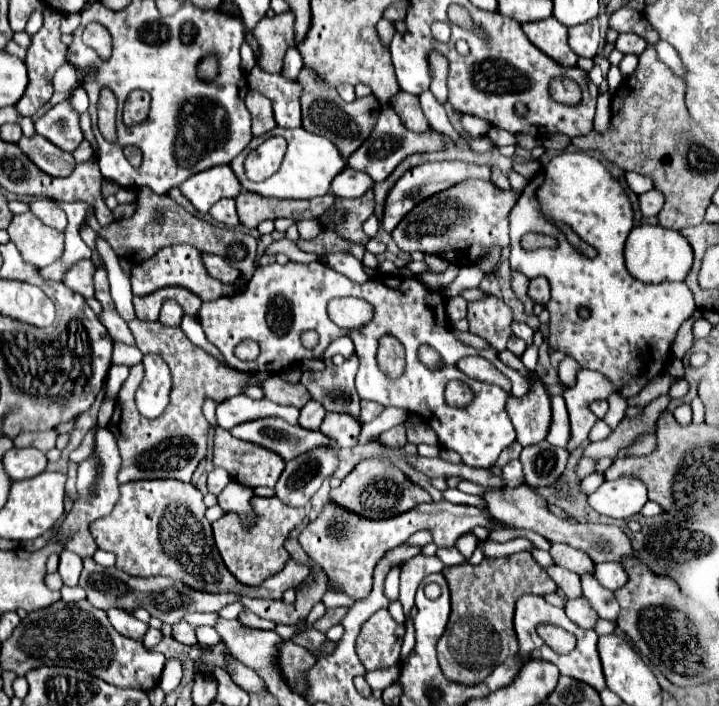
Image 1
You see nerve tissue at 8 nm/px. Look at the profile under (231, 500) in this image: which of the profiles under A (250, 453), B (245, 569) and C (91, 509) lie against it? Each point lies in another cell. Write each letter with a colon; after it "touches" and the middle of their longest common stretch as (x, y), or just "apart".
A: touches (243, 483)
B: touches (239, 517)
C: apart

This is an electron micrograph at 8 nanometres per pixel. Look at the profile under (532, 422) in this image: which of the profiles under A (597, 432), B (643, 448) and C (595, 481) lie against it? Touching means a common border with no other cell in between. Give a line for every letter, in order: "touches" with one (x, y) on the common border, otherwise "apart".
A: apart
B: apart
C: apart

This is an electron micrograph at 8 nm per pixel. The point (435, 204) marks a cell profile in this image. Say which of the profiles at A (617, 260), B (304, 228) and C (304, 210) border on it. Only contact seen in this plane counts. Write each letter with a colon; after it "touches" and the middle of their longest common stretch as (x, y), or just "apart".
A: touches (508, 219)
B: apart
C: apart

